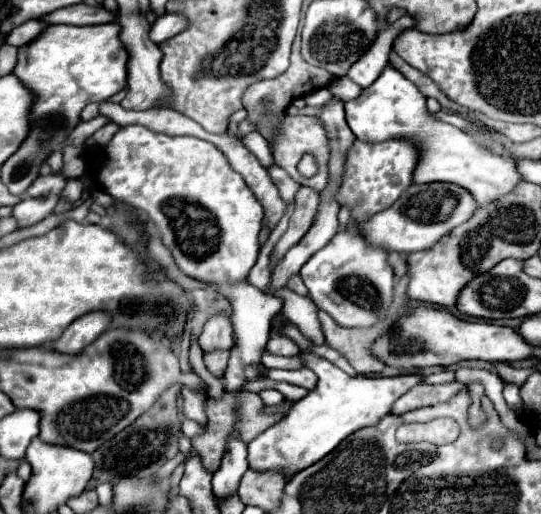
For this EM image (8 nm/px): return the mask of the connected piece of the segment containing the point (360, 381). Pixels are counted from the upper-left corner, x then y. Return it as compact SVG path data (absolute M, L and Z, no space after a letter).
M301 351L299 357L303 359L305 367L317 373L319 383L309 395L295 401L287 413L277 425L265 429L261 435L257 435L249 445L249 467L253 471L275 471L287 477L293 477L295 473L307 469L309 465L323 459L329 451L333 451L347 435L355 433L357 429L375 425L381 417L385 417L391 409L391 405L415 387L421 377L419 375L399 375L399 377L365 377L355 375L349 377L339 367L335 367L331 361Z

